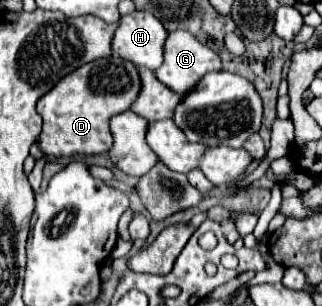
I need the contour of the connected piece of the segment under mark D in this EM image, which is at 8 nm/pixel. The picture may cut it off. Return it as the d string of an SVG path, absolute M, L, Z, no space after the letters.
M102 58L88 62L62 78L50 92L46 92L36 110L42 116L42 132L36 140L46 156L74 156L74 154L102 154L110 150L110 118L128 110L140 90L138 70L132 62L122 58Z

